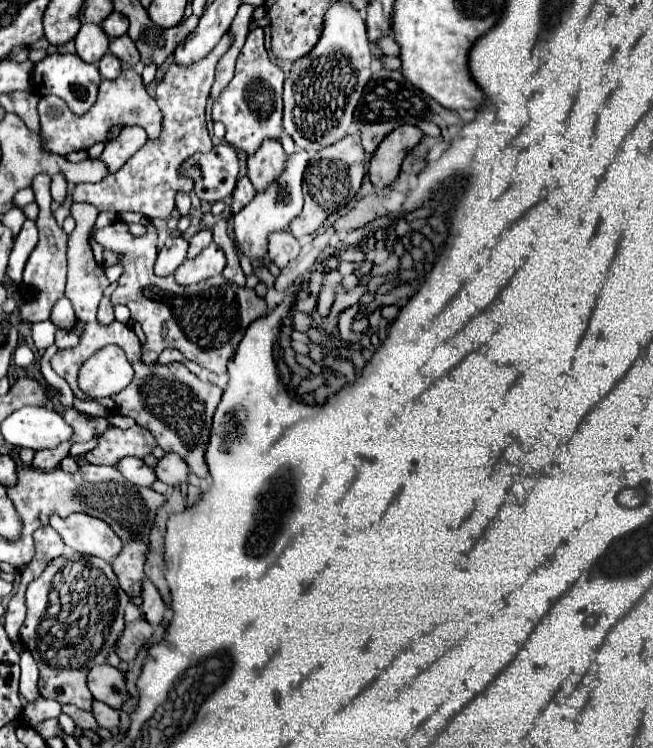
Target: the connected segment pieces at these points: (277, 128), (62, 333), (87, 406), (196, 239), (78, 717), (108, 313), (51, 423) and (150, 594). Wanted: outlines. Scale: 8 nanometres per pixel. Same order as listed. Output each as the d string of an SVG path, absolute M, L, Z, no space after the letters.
M257 26L255 30L249 30L247 42L237 58L235 66L235 78L229 82L229 86L221 92L219 100L213 102L213 120L219 120L225 124L227 134L225 142L245 152L245 156L253 156L265 138L281 138L283 124L283 70L269 60L269 54L263 44L263 30Z
M57 329L55 345L57 348L68 348L78 345L79 337L74 330Z
M75 398L75 406L81 410L81 412L89 412L89 414L95 414L95 416L107 416L107 408L103 408L99 402L91 400L91 402L83 402L79 398Z
M209 228L197 232L191 240L189 240L189 254L187 258L197 258L201 254L201 250L205 250L209 244L213 242L213 232Z
M65 704L63 706L63 712L73 718L73 722L77 724L77 728L91 730L91 732L97 732L99 730L99 726L97 726L97 722L95 722L95 718L93 718L91 712L85 712L85 710L81 710L77 706L71 706L71 704Z
M105 296L105 298L101 300L101 304L99 304L97 320L103 322L103 324L111 324L111 322L115 320L115 316L113 316L113 304L111 304L111 300L109 300L107 296Z
M25 406L3 420L3 438L17 448L45 450L71 440L73 428L57 410Z
M145 578L145 582L143 582L143 606L141 606L141 616L143 616L149 624L157 626L157 624L161 624L163 614L165 614L165 604L163 604L163 600L161 600L157 588L151 584L151 580Z

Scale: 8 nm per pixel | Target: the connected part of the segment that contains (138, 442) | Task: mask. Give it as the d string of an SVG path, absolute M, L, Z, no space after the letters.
M135 424L127 430L109 428L99 438L99 446L89 450L85 458L91 464L111 464L111 466L115 466L125 456L145 458L147 454L153 452L155 446L157 446L157 440L143 426Z

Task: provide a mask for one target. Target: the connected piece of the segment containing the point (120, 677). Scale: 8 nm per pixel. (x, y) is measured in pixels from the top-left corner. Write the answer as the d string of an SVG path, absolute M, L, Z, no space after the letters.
M109 664L93 666L87 678L87 686L95 700L101 700L115 710L119 710L131 698L131 694L127 692L125 674Z

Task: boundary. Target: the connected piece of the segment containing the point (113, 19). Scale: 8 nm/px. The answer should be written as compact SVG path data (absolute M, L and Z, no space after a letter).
M111 12L111 14L101 22L101 28L105 30L105 34L107 34L109 38L117 38L117 36L127 34L127 30L129 30L129 20L127 20L123 14L119 14L119 12Z

